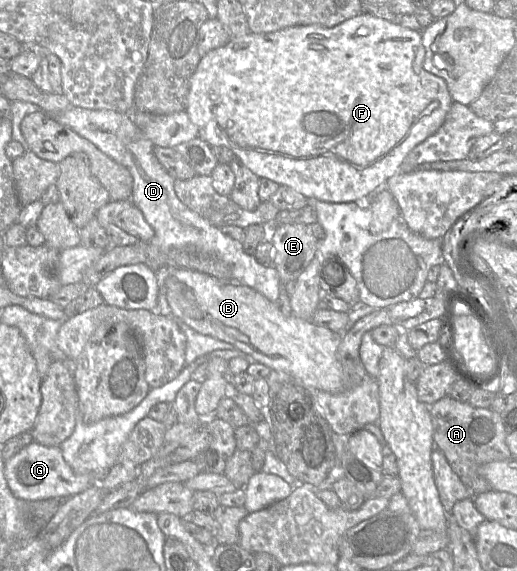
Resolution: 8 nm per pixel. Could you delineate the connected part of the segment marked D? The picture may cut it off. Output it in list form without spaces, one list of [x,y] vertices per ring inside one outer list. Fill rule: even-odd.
[[[72,106],[54,119],[91,141],[115,162],[126,167],[133,178],[132,205],[139,208],[154,229],[150,243],[160,249],[192,245],[202,252],[216,254],[230,265],[231,280],[253,288],[271,302],[277,303],[281,279],[274,266],[260,264],[254,255],[243,250],[242,242],[224,234],[203,215],[189,209],[177,196],[174,180],[154,154],[154,144],[146,138],[127,114],[107,109],[87,109]]]

